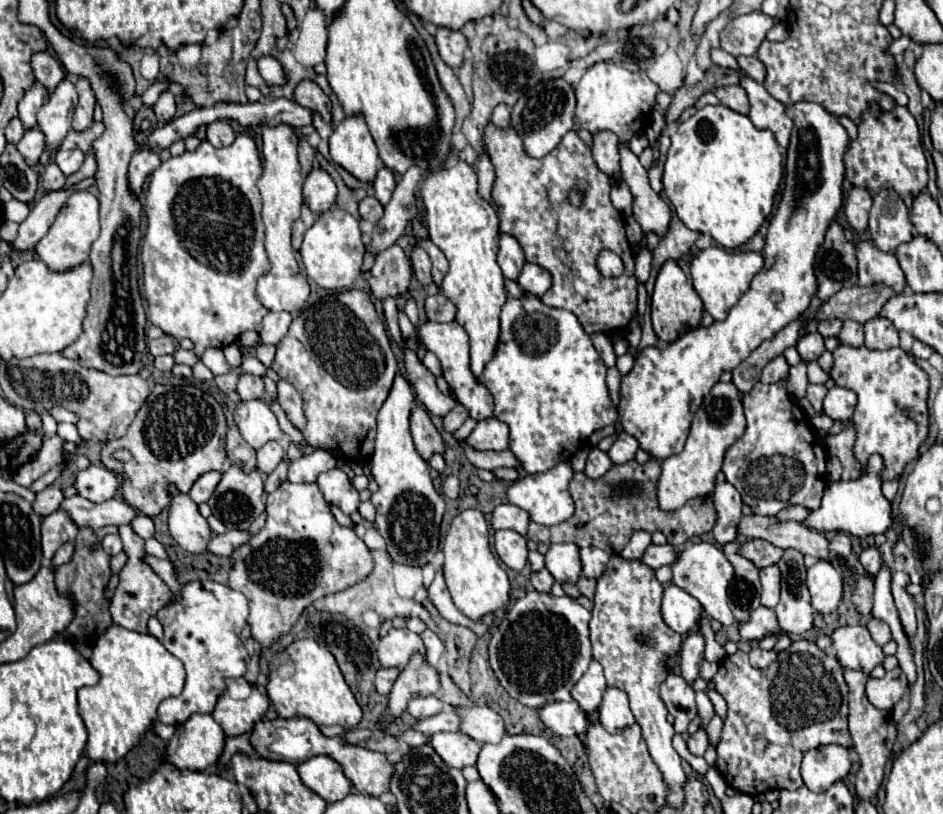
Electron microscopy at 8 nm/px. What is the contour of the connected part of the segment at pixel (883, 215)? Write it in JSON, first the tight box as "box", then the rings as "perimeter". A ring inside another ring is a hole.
{"box":[869,189,915,255],"perimeter":[[[891,189],[879,191],[873,197],[869,217],[869,233],[873,237],[873,243],[881,251],[895,255],[901,243],[909,243],[913,231],[915,229],[909,221],[909,211],[905,203],[901,203],[901,197]]]}

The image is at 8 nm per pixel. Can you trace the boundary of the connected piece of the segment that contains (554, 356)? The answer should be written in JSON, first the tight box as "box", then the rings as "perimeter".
{"box":[481,293,617,475],"perimeter":[[[523,293],[519,299],[507,299],[501,311],[499,343],[491,361],[485,363],[481,381],[493,393],[493,415],[511,429],[509,451],[513,451],[529,475],[545,473],[559,461],[569,461],[593,431],[617,421],[617,409],[605,385],[605,371],[607,367],[601,363],[601,355],[597,355],[591,337],[571,311],[547,307],[541,303],[541,297],[533,293]]]}

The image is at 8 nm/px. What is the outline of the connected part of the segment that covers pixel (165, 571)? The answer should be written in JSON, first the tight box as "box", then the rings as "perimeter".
{"box":[143,555,181,595],"perimeter":[[[145,555],[143,561],[145,561],[147,565],[151,565],[153,571],[169,585],[169,589],[171,589],[173,595],[179,595],[179,593],[181,593],[181,585],[179,585],[179,581],[175,579],[173,565],[171,565],[167,559],[159,559],[159,557],[153,557],[153,555]]]}

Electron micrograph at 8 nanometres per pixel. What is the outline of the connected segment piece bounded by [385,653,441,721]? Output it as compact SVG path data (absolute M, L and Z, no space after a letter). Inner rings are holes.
M421 653L411 655L407 667L399 673L393 691L389 693L389 707L385 711L385 719L391 721L399 717L413 697L435 695L439 689L439 673L435 671L435 667L429 665L429 661Z

